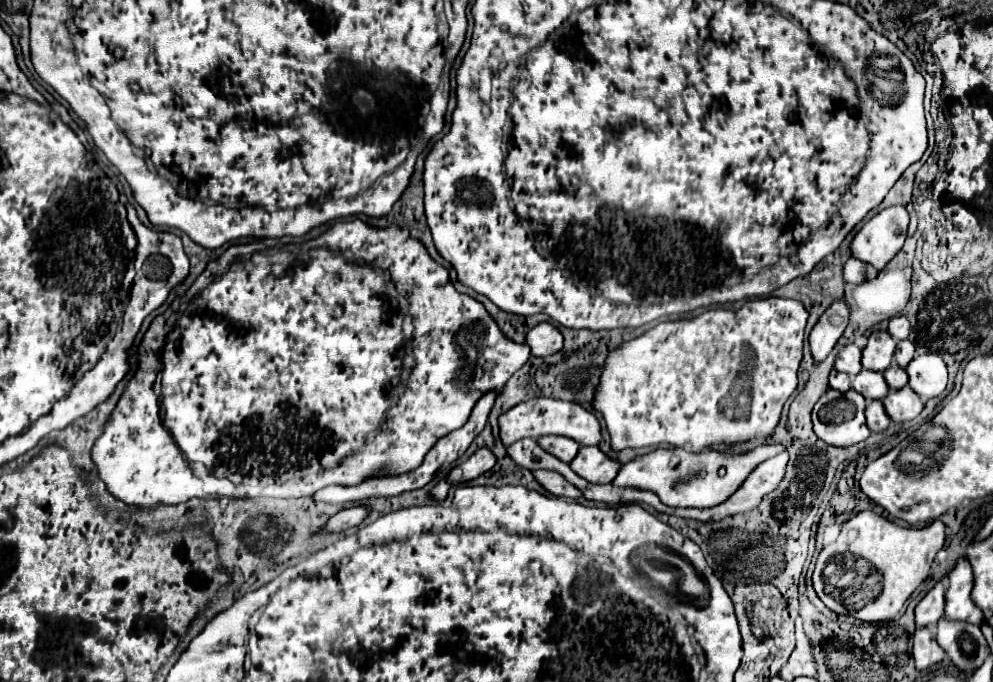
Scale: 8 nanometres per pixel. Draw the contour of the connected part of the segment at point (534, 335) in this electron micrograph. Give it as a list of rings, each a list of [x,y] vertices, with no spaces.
[[[538,323],[528,331],[526,343],[530,345],[532,355],[548,357],[562,349],[562,333],[552,323]]]

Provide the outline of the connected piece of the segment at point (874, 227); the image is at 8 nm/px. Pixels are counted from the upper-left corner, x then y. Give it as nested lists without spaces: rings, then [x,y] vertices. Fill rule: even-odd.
[[[902,205],[888,207],[876,213],[854,237],[850,249],[852,257],[884,269],[886,263],[902,249],[908,229],[908,213]]]

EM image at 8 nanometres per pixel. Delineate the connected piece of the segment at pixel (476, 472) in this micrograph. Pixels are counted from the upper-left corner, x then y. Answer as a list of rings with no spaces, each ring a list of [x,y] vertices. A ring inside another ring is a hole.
[[[482,447],[482,449],[478,449],[468,461],[460,463],[460,469],[462,469],[464,479],[468,481],[468,479],[476,479],[476,477],[480,477],[482,473],[490,471],[490,469],[494,467],[494,463],[496,463],[494,453],[492,453],[490,449],[486,449],[486,447]]]

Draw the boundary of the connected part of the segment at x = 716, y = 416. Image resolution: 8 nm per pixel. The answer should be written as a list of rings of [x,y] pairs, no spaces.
[[[764,297],[764,299],[750,299],[750,301],[742,303],[740,309],[738,307],[716,307],[716,309],[708,309],[692,319],[664,321],[664,323],[658,323],[656,327],[648,329],[646,333],[642,333],[636,339],[622,341],[616,349],[612,349],[608,353],[608,357],[602,365],[602,373],[600,373],[596,391],[594,391],[594,399],[592,399],[592,409],[602,413],[602,419],[610,433],[610,449],[622,451],[622,449],[640,449],[640,447],[668,443],[674,447],[688,447],[690,453],[702,453],[708,447],[732,443],[732,433],[734,433],[734,445],[726,445],[726,447],[736,447],[740,443],[746,443],[746,441],[752,441],[758,437],[770,437],[780,421],[784,403],[796,391],[796,385],[798,385],[796,371],[802,361],[802,339],[804,339],[806,321],[808,321],[808,311],[800,301],[788,299],[788,297]]]

